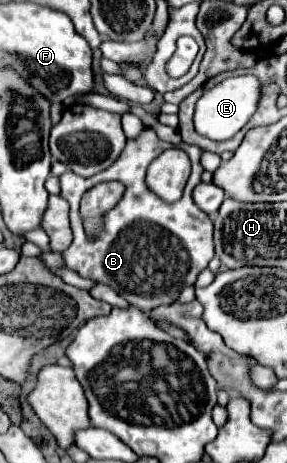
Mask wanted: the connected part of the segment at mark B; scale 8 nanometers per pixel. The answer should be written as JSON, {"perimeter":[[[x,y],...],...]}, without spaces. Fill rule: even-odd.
{"perimeter":[[[144,127],[136,139],[128,139],[122,155],[106,171],[86,179],[72,171],[66,171],[60,177],[62,183],[60,195],[70,203],[70,227],[74,233],[72,245],[62,253],[66,265],[78,271],[86,279],[110,285],[120,297],[124,297],[130,305],[140,307],[144,313],[152,311],[152,307],[156,305],[176,301],[180,291],[186,285],[194,285],[198,273],[214,257],[214,241],[212,241],[214,223],[192,201],[192,189],[200,183],[200,175],[204,171],[200,165],[200,155],[202,149],[198,145],[188,145],[188,143],[172,145],[158,139],[154,129]],[[170,147],[184,149],[192,161],[192,173],[188,177],[184,197],[176,203],[162,201],[158,195],[154,195],[148,189],[144,181],[146,167],[150,165],[150,161],[156,159],[160,151]],[[100,181],[122,181],[126,185],[126,191],[120,203],[110,213],[106,213],[104,231],[98,235],[98,239],[90,241],[82,231],[78,205],[82,189],[88,189],[86,185],[96,185]]]}

